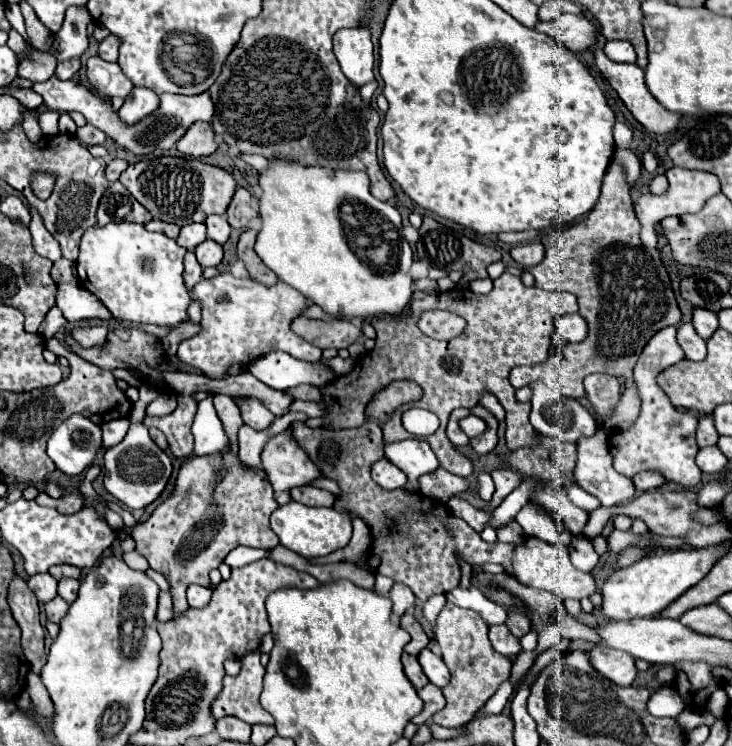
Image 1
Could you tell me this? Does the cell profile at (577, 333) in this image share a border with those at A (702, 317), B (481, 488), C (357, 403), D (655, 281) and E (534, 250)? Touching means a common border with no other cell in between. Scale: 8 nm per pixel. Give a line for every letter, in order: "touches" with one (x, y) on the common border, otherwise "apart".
A: apart
B: apart
C: touches (561, 315)
D: touches (587, 329)
E: apart

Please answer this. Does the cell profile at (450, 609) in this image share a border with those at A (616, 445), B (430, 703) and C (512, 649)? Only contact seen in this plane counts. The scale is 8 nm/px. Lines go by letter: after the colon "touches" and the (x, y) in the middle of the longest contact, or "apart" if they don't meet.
A: apart
B: touches (444, 704)
C: touches (494, 648)

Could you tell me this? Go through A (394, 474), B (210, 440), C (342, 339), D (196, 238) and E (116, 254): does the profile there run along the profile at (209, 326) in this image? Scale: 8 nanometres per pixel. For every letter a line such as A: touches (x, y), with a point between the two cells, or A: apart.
A: apart
B: apart
C: touches (303, 337)
D: apart
E: touches (188, 338)

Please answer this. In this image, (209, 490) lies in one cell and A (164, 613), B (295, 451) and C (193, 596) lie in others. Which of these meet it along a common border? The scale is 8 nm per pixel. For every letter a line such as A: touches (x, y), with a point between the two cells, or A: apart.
A: touches (173, 603)
B: touches (272, 487)
C: touches (186, 590)

